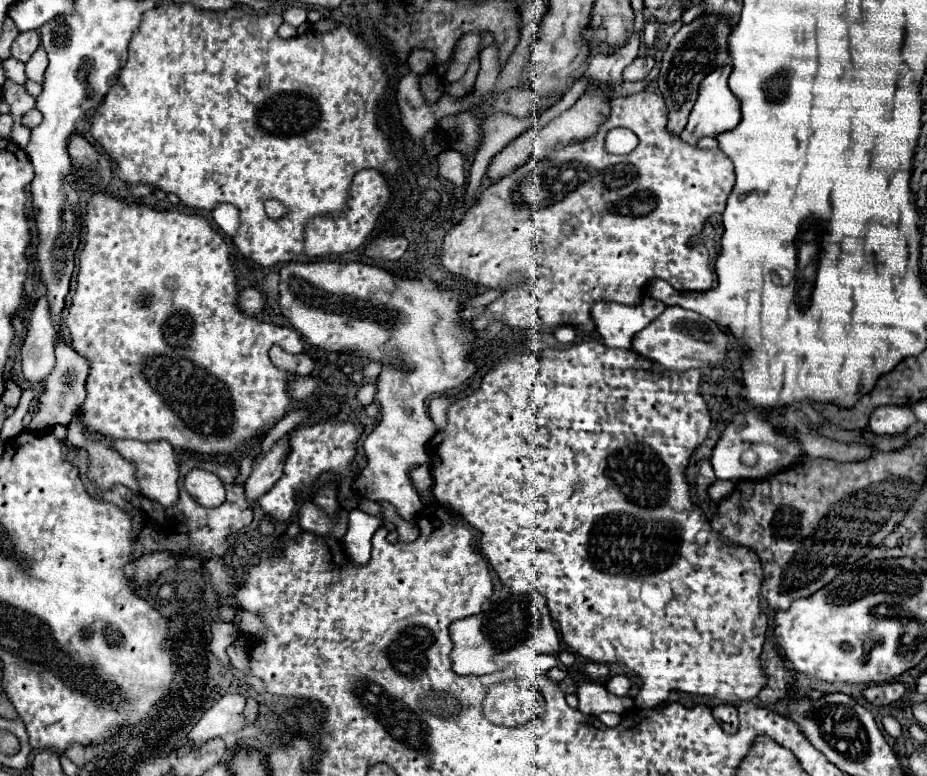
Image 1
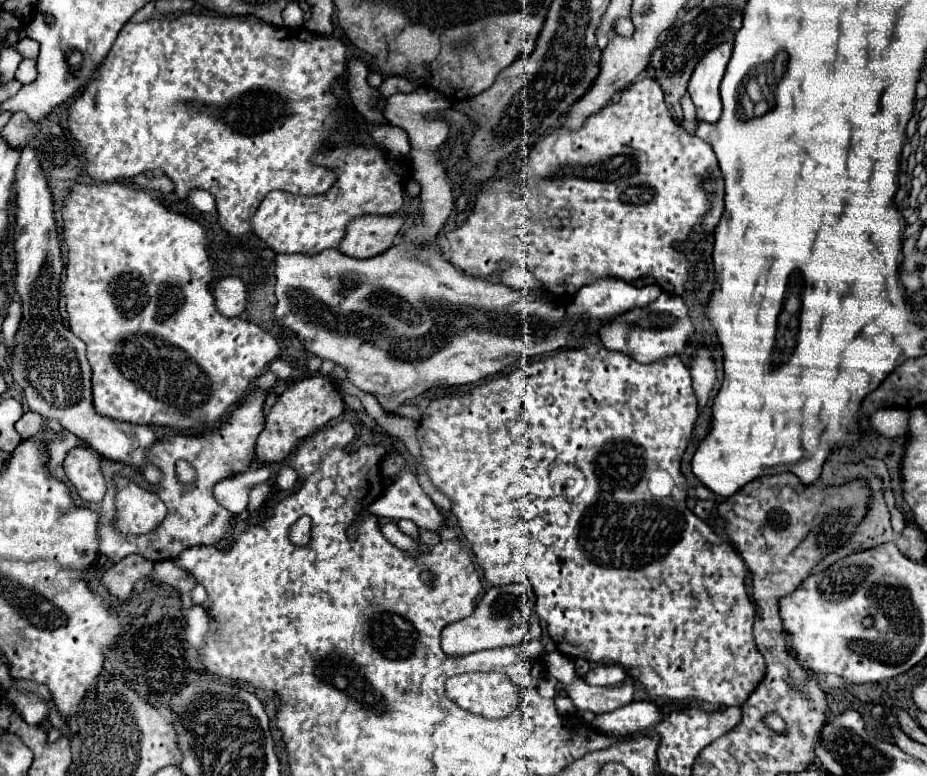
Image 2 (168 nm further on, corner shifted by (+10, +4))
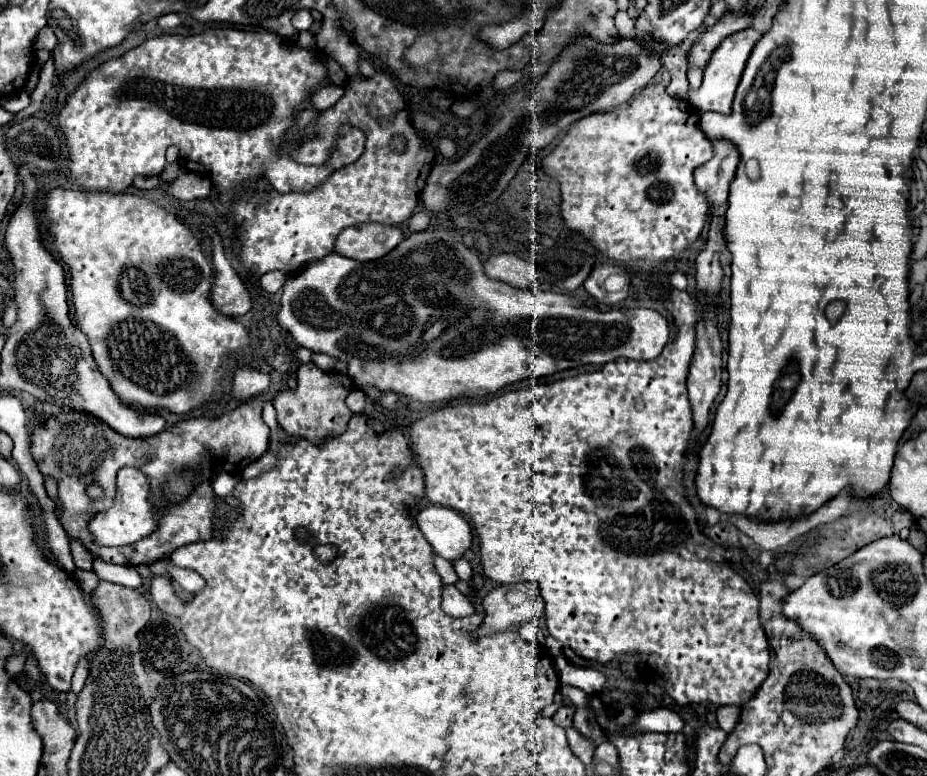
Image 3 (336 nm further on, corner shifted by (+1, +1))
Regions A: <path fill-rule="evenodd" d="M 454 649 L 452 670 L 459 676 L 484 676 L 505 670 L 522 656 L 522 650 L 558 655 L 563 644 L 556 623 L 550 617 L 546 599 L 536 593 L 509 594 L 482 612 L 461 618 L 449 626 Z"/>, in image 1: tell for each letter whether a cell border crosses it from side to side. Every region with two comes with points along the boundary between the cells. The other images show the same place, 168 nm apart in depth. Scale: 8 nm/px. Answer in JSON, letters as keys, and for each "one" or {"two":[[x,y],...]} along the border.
{"A":"one"}

